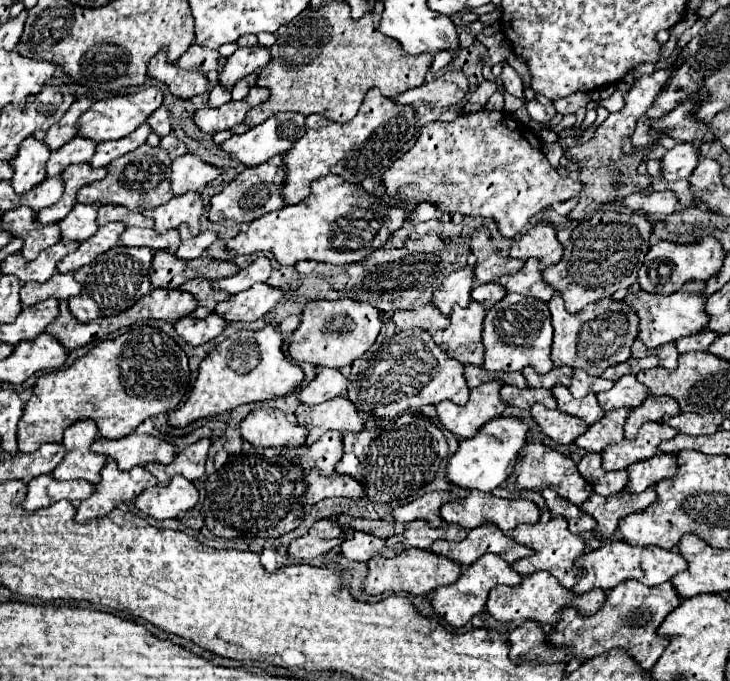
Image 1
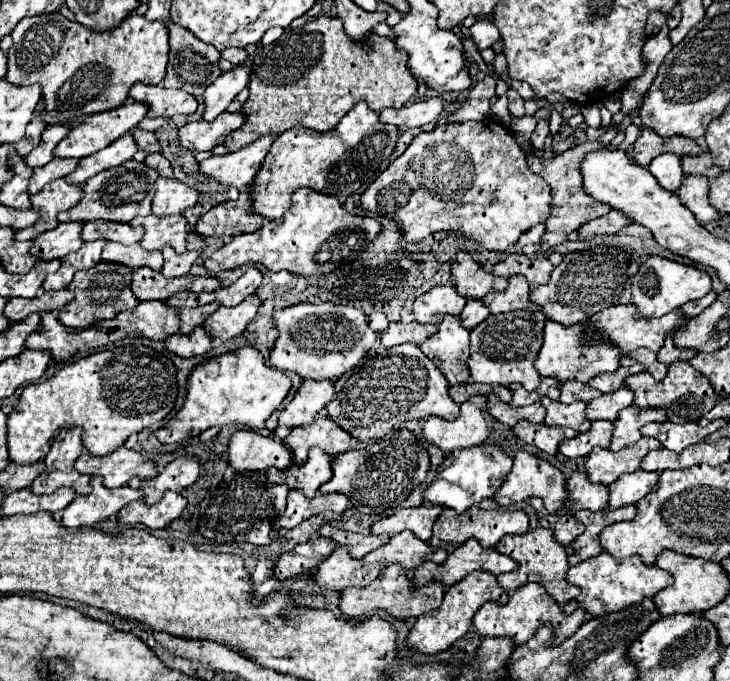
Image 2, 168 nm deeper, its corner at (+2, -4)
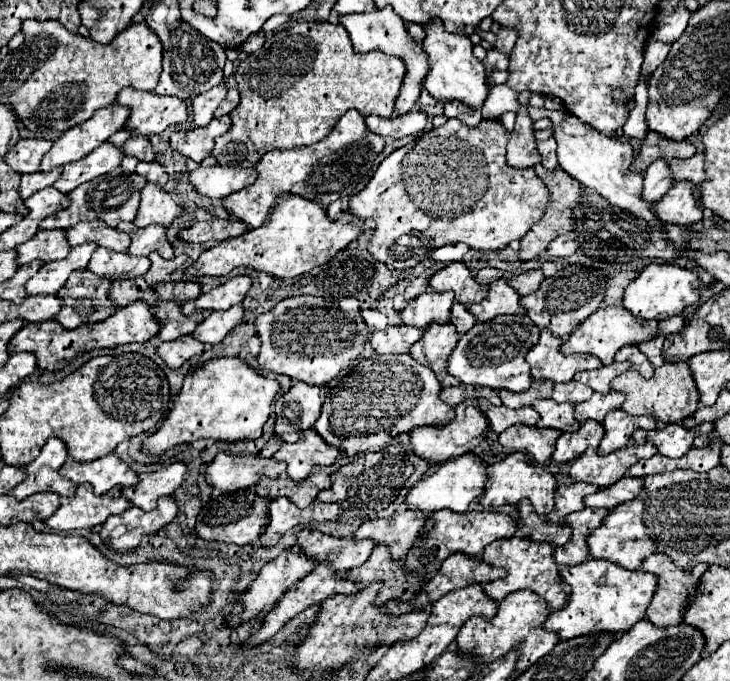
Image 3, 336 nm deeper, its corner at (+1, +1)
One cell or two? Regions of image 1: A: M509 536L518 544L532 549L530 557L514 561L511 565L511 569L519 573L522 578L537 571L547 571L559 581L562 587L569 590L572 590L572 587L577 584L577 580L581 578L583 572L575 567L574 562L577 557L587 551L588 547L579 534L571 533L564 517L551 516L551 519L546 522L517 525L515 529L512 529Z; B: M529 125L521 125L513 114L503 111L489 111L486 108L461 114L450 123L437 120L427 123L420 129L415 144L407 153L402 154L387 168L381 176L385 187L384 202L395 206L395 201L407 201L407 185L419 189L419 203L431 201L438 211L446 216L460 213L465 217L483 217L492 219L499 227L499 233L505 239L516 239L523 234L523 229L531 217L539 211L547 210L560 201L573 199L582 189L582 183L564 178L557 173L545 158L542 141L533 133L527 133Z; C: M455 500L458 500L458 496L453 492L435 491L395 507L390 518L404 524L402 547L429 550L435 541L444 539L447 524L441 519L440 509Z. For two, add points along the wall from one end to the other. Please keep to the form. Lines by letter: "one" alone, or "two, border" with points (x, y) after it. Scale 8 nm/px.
A: one
B: one
C: two, border (404, 524), (411, 520), (421, 519), (434, 528), (444, 528)

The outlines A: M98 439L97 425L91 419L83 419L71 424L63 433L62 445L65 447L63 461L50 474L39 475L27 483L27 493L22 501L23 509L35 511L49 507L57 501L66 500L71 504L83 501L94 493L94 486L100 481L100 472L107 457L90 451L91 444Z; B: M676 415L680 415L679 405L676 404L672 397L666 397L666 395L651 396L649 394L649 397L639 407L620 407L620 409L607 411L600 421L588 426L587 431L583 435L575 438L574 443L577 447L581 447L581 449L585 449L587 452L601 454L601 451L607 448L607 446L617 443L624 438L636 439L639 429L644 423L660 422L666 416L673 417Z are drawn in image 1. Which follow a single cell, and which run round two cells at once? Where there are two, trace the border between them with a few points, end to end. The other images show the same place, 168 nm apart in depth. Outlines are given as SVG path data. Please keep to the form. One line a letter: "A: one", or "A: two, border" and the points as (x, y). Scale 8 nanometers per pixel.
A: two, border (50, 473), (55, 479), (84, 479), (93, 486)
B: two, border (631, 408), (623, 424), (624, 437)

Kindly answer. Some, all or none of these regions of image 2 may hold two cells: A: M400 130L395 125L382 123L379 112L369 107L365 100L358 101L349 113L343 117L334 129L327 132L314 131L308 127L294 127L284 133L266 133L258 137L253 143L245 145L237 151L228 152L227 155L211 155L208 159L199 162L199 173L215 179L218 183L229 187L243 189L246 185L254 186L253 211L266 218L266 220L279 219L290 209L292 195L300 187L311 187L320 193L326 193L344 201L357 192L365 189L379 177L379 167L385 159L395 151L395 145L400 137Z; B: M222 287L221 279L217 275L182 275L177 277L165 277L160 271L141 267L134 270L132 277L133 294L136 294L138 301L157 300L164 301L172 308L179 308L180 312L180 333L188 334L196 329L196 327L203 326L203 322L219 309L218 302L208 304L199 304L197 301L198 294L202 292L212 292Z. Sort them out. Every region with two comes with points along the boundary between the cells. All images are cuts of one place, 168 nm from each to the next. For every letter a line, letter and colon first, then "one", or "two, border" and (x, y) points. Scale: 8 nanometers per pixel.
A: two, border (279, 134), (264, 157), (263, 163), (254, 176), (252, 183)
B: two, border (198, 293), (180, 291), (171, 295), (166, 301)

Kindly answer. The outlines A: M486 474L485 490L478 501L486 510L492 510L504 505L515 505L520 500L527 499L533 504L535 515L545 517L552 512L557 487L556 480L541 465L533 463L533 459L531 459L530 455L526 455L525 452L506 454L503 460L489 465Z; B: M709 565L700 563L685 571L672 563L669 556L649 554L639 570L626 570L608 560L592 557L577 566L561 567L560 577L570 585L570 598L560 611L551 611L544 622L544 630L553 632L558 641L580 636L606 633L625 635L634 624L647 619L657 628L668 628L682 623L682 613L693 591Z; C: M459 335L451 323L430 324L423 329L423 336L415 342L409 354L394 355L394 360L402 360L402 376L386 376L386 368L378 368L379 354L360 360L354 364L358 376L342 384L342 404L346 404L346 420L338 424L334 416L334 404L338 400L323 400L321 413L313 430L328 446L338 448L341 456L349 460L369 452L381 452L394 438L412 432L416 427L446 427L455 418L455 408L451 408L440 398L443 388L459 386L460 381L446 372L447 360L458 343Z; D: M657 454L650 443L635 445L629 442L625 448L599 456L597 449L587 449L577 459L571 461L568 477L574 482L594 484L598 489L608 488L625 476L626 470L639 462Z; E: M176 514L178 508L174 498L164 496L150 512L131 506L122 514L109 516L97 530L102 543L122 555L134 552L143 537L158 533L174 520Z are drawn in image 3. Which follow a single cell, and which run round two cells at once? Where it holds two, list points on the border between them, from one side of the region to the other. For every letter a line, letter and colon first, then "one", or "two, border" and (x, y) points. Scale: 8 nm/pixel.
A: one
B: two, border (639, 569), (647, 571), (656, 580), (653, 595), (644, 612), (645, 618)
C: two, border (409, 352), (417, 361), (430, 369), (442, 388)
D: one
E: one

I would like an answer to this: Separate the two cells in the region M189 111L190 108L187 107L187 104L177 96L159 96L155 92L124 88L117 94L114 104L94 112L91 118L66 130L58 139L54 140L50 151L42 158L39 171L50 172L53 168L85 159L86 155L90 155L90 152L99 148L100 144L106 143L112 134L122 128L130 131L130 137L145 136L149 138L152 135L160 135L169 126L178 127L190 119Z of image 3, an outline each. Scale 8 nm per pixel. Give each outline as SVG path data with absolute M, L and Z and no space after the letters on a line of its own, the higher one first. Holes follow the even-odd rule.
M127 87L117 94L115 103L129 108L123 128L130 131L130 137L160 135L169 126L178 127L190 119L190 108L177 96L159 96Z
M117 103L94 112L91 118L66 130L58 139L53 141L50 151L42 158L39 171L50 172L53 168L63 167L85 159L86 155L90 155L90 152L99 148L100 144L106 143L112 134L123 128L127 116L129 116L129 108L120 106Z

